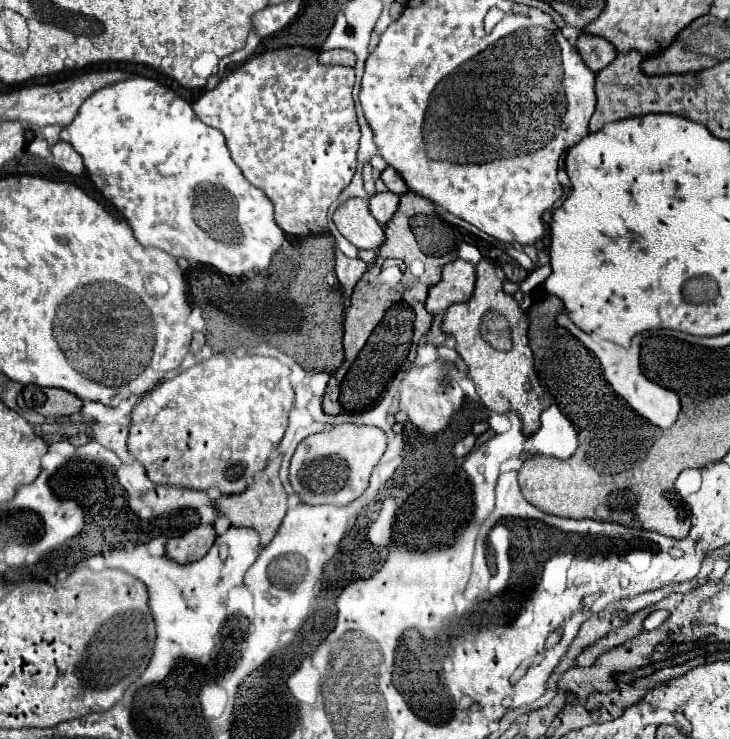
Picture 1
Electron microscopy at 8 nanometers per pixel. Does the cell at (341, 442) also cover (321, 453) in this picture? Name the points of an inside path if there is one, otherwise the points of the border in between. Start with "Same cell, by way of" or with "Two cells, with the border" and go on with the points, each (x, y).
Same cell, by way of (330, 447)

